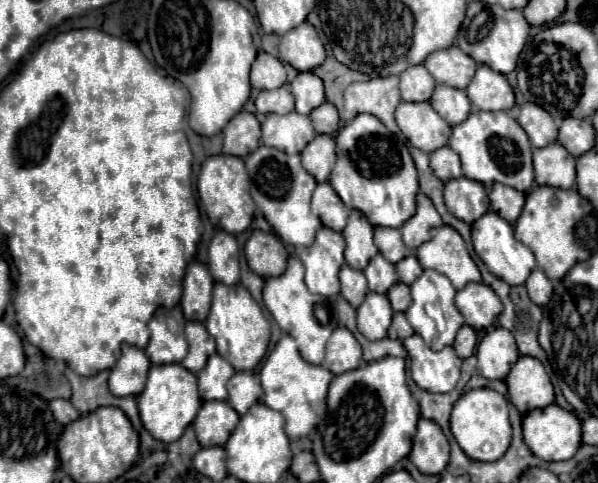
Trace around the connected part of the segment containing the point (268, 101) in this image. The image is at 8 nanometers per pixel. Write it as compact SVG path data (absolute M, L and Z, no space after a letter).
M284 85L274 91L260 91L256 99L258 113L268 115L268 113L290 113L294 111L294 101L290 89Z

